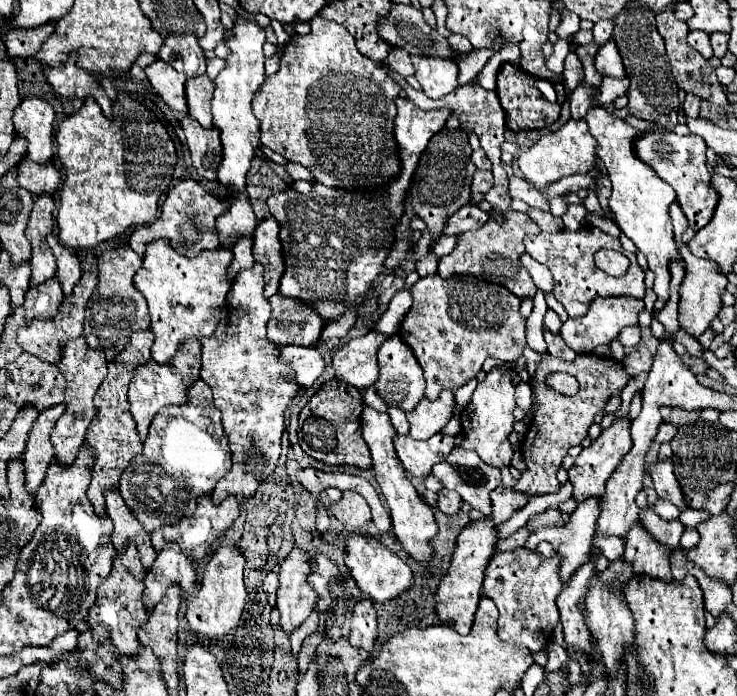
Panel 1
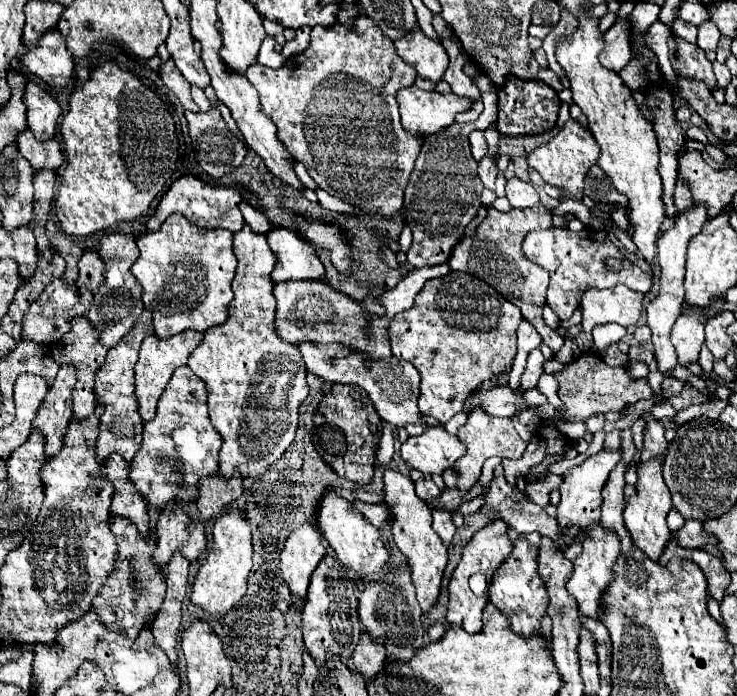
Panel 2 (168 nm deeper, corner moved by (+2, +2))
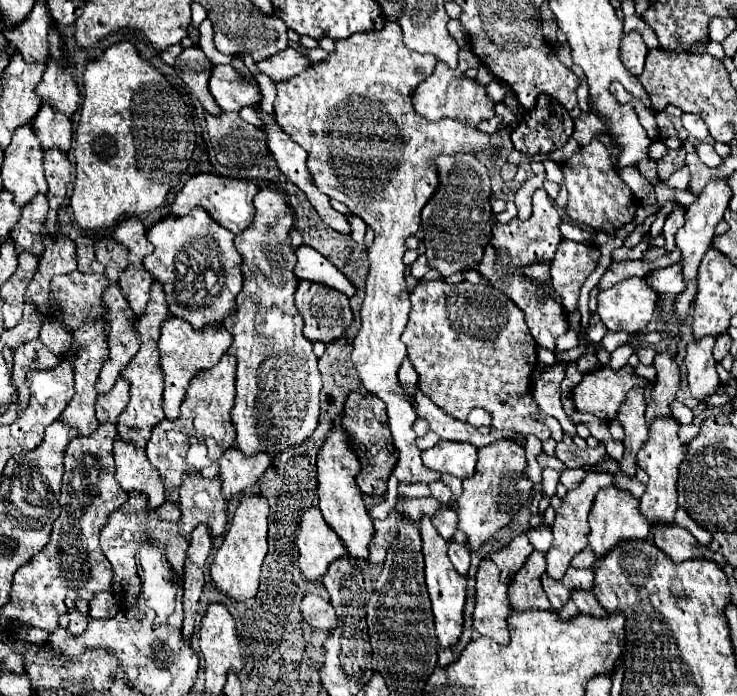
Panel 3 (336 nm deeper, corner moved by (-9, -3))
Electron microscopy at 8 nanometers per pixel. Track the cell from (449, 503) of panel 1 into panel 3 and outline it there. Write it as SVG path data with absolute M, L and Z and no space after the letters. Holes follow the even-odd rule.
M450 543L450 561L452 565L456 567L456 571L460 571L462 577L468 575L468 569L470 569L470 553L464 545L460 543Z

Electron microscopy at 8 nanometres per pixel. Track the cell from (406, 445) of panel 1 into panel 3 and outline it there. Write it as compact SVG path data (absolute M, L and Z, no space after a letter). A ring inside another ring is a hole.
M438 441L432 449L422 453L424 465L438 471L448 473L460 479L472 477L476 467L478 449L472 443L460 441Z

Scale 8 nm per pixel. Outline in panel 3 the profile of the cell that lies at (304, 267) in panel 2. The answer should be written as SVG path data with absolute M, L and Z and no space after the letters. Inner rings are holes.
M308 245L298 247L296 257L298 257L298 263L294 267L294 273L298 279L308 279L308 281L328 285L328 287L344 293L346 297L352 297L356 293L356 287L346 279L346 275L342 271L338 271L324 255L314 251L312 247L308 247Z

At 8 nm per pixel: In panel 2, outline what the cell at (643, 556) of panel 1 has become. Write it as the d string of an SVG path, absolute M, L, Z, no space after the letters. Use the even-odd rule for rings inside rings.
M651 460L651 462L639 462L639 482L637 482L637 494L633 498L627 500L625 504L625 512L623 512L623 520L625 526L633 538L633 544L647 554L653 562L659 562L667 542L671 540L671 532L667 528L665 516L671 510L671 494L663 482L663 474L661 474L661 462L659 460Z

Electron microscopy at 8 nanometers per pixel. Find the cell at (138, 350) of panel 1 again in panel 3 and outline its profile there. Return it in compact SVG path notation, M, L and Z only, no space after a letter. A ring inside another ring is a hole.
M154 281L150 287L150 299L146 305L146 313L136 321L136 329L140 331L140 351L130 359L130 363L120 373L132 385L130 385L130 403L126 407L126 411L118 417L118 437L124 439L126 443L134 443L138 447L144 447L148 443L152 425L156 425L164 419L164 411L162 411L164 375L160 371L158 339L160 339L162 321L166 317L168 317L168 307L166 307L166 299L164 299L164 287L160 287L160 283Z

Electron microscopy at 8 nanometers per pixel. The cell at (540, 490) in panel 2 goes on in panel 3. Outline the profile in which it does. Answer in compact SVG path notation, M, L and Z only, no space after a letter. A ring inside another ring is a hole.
M566 469L560 477L560 481L566 485L566 489L574 489L578 487L578 483L584 479L586 471L584 469Z

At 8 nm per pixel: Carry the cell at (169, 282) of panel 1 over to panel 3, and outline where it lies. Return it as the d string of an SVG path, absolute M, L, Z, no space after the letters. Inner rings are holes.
M194 207L188 215L182 217L164 217L150 231L148 241L154 245L154 251L144 257L144 267L152 273L156 281L164 285L166 303L174 317L186 319L194 329L204 325L222 323L222 319L236 311L236 295L242 289L242 257L234 247L234 233L216 223L202 207Z

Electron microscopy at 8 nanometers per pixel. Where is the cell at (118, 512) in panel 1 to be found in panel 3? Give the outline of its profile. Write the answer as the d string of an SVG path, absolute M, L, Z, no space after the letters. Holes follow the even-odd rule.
M116 441L114 443L114 459L116 459L116 481L124 491L138 491L148 497L148 507L156 509L166 501L162 479L148 463L144 447L132 447L132 443Z

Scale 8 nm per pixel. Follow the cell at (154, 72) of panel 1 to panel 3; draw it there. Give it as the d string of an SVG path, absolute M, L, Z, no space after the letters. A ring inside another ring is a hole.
M200 47L184 49L182 55L178 55L174 63L174 69L182 77L182 81L196 93L204 109L212 115L220 115L222 109L208 91L208 75L212 75L212 67L214 63L206 57L206 53Z

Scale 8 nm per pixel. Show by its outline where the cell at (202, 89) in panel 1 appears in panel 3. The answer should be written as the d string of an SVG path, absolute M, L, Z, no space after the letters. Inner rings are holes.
M244 107L239 111L239 115L244 121L253 124L259 129L264 126L264 122L260 118L259 114L252 107Z

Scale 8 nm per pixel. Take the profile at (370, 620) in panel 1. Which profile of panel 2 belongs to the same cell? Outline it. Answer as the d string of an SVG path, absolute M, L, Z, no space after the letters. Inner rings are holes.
M361 634L359 638L359 646L353 650L347 668L357 670L363 674L363 678L371 678L377 672L381 672L385 664L385 646L381 646L381 642L373 642L369 638L369 634Z

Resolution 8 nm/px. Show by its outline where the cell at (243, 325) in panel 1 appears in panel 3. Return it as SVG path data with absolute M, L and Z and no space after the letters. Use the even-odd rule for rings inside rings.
M270 187L254 195L254 209L254 221L234 237L234 245L242 255L244 287L236 297L236 315L224 323L234 337L228 351L238 359L232 423L238 435L236 443L244 455L264 451L278 457L282 449L302 443L316 429L322 381L312 343L302 335L302 315L294 305L298 287L294 275L296 253L288 243L294 215L284 195Z

